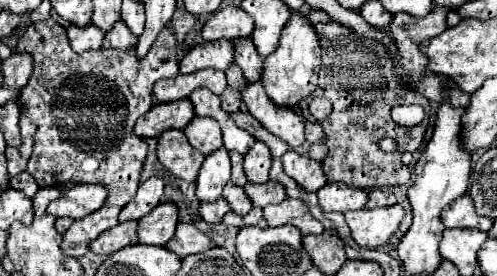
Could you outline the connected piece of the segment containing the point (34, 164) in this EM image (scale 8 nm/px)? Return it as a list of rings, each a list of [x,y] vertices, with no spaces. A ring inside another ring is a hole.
[[[47,19],[47,21],[31,23],[31,25],[25,29],[23,37],[21,37],[19,43],[17,43],[17,51],[27,51],[27,53],[33,55],[33,73],[31,73],[31,77],[29,77],[29,81],[27,81],[27,85],[25,85],[25,89],[21,89],[21,99],[23,99],[25,107],[27,107],[27,115],[29,115],[29,119],[37,125],[35,145],[33,145],[33,155],[31,155],[31,159],[29,159],[29,163],[27,163],[27,171],[35,177],[35,181],[39,183],[39,187],[51,186],[51,184],[65,184],[68,182],[76,184],[101,183],[102,185],[105,185],[107,191],[109,191],[107,201],[105,201],[105,205],[103,205],[99,211],[95,211],[93,215],[87,215],[87,217],[83,217],[83,219],[73,221],[73,225],[71,225],[71,227],[65,231],[65,235],[63,235],[61,251],[63,251],[67,257],[75,257],[75,259],[79,259],[81,255],[85,255],[85,253],[89,251],[89,243],[91,243],[93,239],[97,239],[103,231],[113,229],[113,225],[119,223],[119,221],[117,221],[119,211],[121,211],[123,205],[125,205],[125,203],[135,195],[135,191],[137,191],[137,187],[139,187],[139,173],[141,173],[141,165],[143,165],[145,155],[147,155],[147,143],[145,143],[145,139],[141,139],[141,137],[137,137],[137,135],[133,133],[133,127],[135,127],[137,119],[139,119],[141,115],[145,115],[145,113],[151,109],[151,105],[153,105],[153,103],[151,103],[151,89],[153,89],[155,81],[159,81],[159,79],[171,79],[171,77],[177,77],[177,75],[179,75],[177,39],[175,39],[173,29],[167,25],[167,27],[157,35],[157,41],[151,45],[151,49],[149,49],[149,53],[147,53],[145,57],[137,57],[135,49],[129,49],[129,51],[121,51],[121,49],[97,49],[97,51],[87,51],[87,53],[75,53],[75,51],[69,47],[69,43],[67,43],[65,27],[59,25],[55,19]]]

